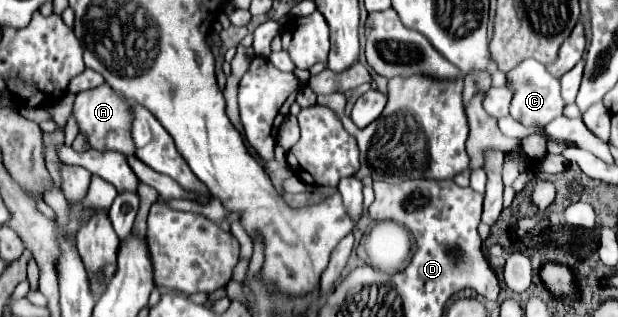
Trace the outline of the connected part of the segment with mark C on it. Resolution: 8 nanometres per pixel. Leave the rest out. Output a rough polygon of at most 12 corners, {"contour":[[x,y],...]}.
{"contour":[[542,63],[508,71],[510,115],[534,129],[562,115],[558,79]]}

